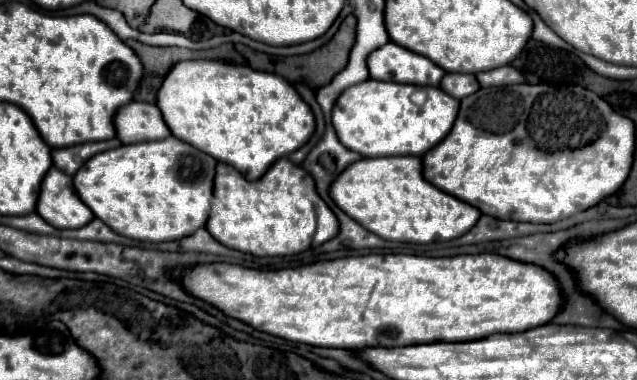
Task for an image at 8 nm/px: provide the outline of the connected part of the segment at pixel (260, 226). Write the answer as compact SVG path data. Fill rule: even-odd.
M289 158L277 160L261 180L249 182L229 164L217 164L215 196L205 226L221 244L253 256L291 256L339 234L339 220L319 198L315 180Z

